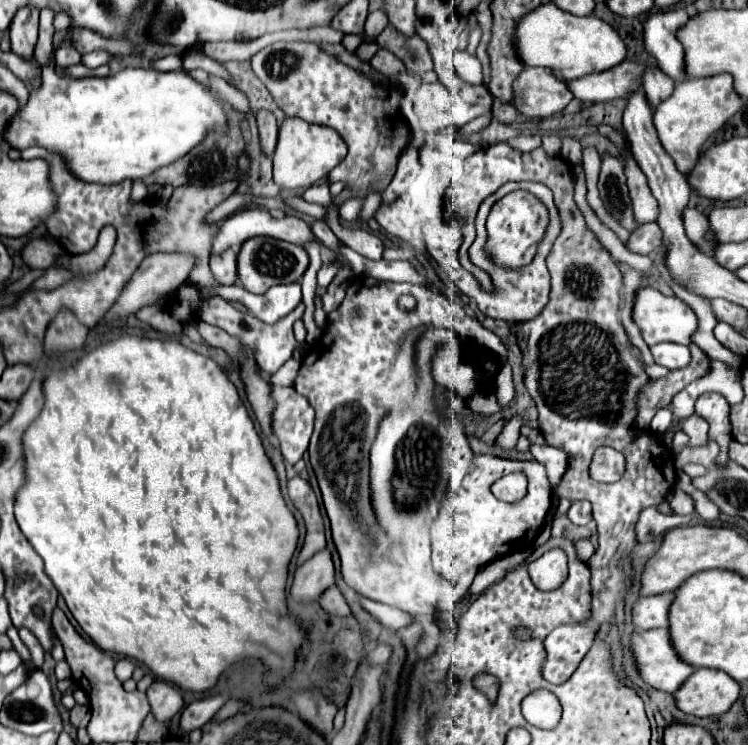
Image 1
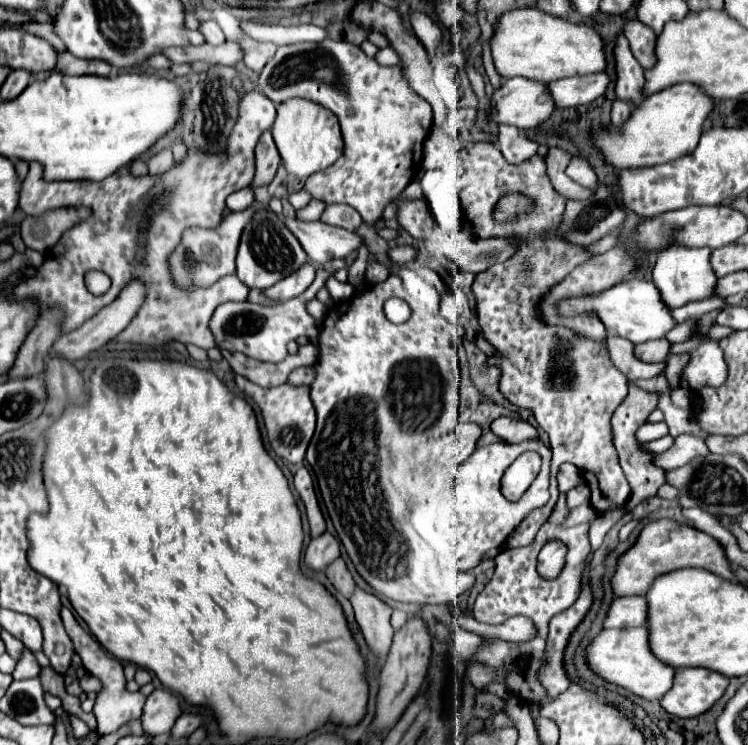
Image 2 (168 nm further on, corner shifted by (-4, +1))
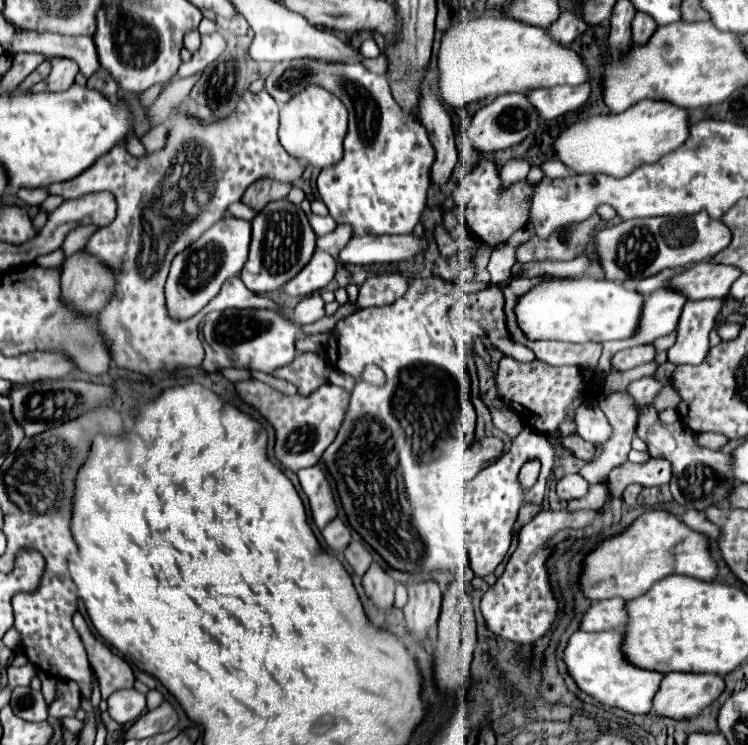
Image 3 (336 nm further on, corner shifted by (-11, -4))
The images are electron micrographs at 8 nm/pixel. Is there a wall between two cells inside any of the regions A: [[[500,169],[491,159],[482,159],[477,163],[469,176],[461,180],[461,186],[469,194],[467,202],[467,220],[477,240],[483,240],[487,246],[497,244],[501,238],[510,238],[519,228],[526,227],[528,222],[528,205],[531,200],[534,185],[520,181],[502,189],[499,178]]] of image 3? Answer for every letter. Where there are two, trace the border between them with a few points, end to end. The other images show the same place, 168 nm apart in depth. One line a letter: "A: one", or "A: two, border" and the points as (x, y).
A: one

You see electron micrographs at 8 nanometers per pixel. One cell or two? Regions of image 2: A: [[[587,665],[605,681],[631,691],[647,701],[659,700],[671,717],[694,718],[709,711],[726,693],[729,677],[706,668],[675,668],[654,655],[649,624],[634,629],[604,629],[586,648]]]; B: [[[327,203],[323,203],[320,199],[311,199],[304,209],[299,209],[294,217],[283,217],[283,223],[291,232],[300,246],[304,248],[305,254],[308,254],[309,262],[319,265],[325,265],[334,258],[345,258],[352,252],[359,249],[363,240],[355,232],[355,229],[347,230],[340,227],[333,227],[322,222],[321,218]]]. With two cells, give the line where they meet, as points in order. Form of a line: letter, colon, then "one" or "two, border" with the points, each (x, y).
A: two, border (676, 668), (671, 686), (659, 700)
B: two, border (296, 215), (301, 220), (320, 220)

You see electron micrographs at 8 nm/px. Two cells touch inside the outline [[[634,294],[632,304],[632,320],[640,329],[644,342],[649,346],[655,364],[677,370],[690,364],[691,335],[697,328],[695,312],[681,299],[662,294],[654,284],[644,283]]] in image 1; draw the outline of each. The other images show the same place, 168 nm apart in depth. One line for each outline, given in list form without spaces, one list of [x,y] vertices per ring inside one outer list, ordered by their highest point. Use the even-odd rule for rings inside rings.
[[[644,283],[634,294],[632,320],[640,329],[644,342],[650,347],[662,342],[673,342],[683,346],[691,345],[691,335],[697,328],[695,312],[681,299],[662,294],[654,284]]]
[[[662,342],[653,344],[649,347],[654,358],[655,364],[668,368],[668,370],[677,370],[690,364],[690,349],[673,342]]]

